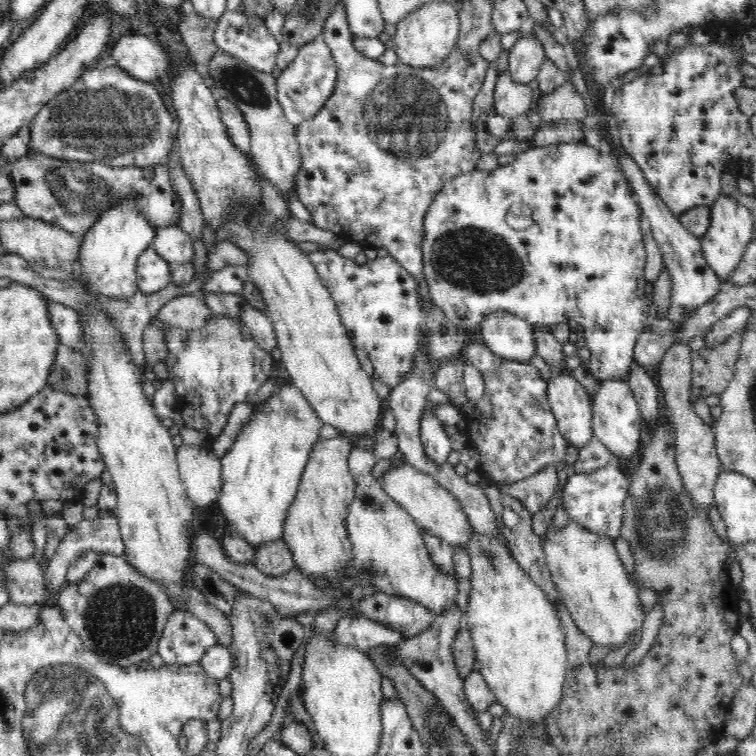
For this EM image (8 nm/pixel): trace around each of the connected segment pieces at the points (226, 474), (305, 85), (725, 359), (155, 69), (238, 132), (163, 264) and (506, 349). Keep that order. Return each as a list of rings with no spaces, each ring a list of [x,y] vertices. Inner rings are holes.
[[[281,381],[270,398],[265,401],[264,410],[253,414],[249,422],[237,434],[233,445],[221,455],[221,492],[217,502],[218,510],[225,518],[225,529],[232,535],[244,537],[254,550],[262,543],[283,538],[285,514],[292,504],[300,484],[300,475],[304,472],[309,454],[314,443],[319,440],[318,434],[323,421],[316,415],[300,390],[293,384],[288,386]]]
[[[318,38],[300,46],[296,58],[288,68],[276,71],[276,96],[283,106],[284,116],[289,123],[297,127],[300,123],[312,118],[332,96],[337,81],[337,66],[333,61],[330,47]]]
[[[728,336],[714,347],[692,351],[692,387],[689,391],[689,405],[692,410],[708,398],[719,398],[735,378],[739,356],[742,354],[742,337]]]
[[[126,34],[119,37],[112,49],[112,58],[116,67],[124,70],[125,73],[136,78],[138,81],[150,82],[160,78],[164,72],[170,70],[170,61],[168,59],[167,48],[166,52],[161,47],[160,43],[152,40],[144,34]]]
[[[226,98],[217,100],[222,122],[233,145],[240,151],[250,155],[251,138],[249,128],[239,108]]]
[[[148,248],[144,250],[137,260],[137,287],[146,294],[152,294],[162,290],[172,283],[172,265],[164,260],[156,249]]]
[[[494,311],[492,314],[486,316],[480,323],[476,337],[479,338],[493,354],[496,354],[496,357],[530,363],[531,358],[534,358],[537,350],[533,333],[535,327],[536,326],[526,322],[523,318],[517,317],[509,312]]]

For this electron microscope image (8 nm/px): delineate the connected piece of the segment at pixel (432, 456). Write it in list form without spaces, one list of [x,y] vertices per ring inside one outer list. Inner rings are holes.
[[[428,401],[426,409],[423,413],[423,421],[421,422],[420,440],[423,444],[424,454],[434,464],[442,466],[448,460],[448,454],[452,452],[450,438],[445,432],[444,425],[432,413],[429,408],[434,403]]]

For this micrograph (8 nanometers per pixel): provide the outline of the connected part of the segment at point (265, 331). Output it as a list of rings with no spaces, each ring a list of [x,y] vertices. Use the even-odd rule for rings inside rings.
[[[245,302],[242,303],[238,317],[250,329],[252,338],[257,342],[258,347],[268,352],[277,348],[275,328],[265,311],[255,309],[248,302]]]

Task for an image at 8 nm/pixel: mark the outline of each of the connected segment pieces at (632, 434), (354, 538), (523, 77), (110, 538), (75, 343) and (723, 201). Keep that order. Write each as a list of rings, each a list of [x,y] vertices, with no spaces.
[[[607,379],[600,383],[593,398],[591,424],[593,436],[612,451],[616,459],[628,459],[639,447],[643,422],[630,386],[623,379]]]
[[[355,446],[348,458],[349,471],[356,482],[356,494],[345,520],[352,558],[343,574],[344,588],[341,590],[350,592],[356,586],[374,584],[376,590],[384,594],[415,600],[431,610],[434,616],[439,615],[455,602],[458,578],[447,572],[442,574],[434,566],[418,525],[368,474],[376,461],[373,453]]]
[[[524,35],[509,50],[507,71],[515,83],[528,85],[538,76],[544,60],[543,44],[532,35]]]
[[[114,511],[102,512],[97,519],[82,519],[78,524],[75,524],[66,532],[54,556],[44,563],[44,577],[47,578],[50,594],[53,597],[49,603],[54,602],[56,594],[66,586],[65,578],[68,567],[84,553],[92,550],[98,554],[123,555],[124,539],[120,534],[119,518],[116,517]]]
[[[50,300],[47,302],[47,307],[52,326],[56,331],[60,344],[64,344],[74,351],[81,352],[81,321],[77,320],[77,311]]]
[[[721,194],[710,207],[711,221],[706,234],[700,237],[702,254],[712,270],[720,278],[726,279],[733,270],[736,270],[745,248],[752,240],[755,220],[752,218],[750,210],[730,195]]]

